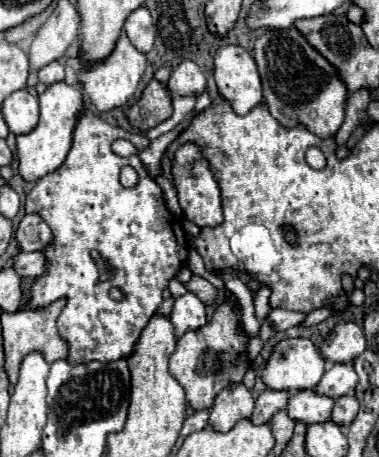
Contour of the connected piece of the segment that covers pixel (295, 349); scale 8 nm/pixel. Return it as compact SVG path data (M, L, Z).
M284 338L278 342L270 356L268 362L262 370L262 380L266 382L268 388L274 390L314 390L326 372L326 360L322 358L318 346L314 346L312 340L308 338Z

